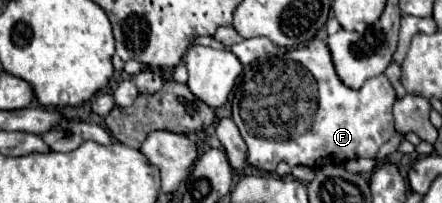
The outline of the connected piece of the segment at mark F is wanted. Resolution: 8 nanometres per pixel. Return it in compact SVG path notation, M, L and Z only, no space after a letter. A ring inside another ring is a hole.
M314 39L310 45L302 49L290 49L272 61L254 63L242 75L242 87L232 103L232 119L240 129L242 139L246 141L246 161L262 171L274 171L278 163L286 161L290 167L308 165L318 169L322 165L340 165L348 159L376 159L378 149L392 139L394 131L394 117L392 105L396 101L394 87L386 79L386 75L378 75L368 79L360 91L352 91L344 87L340 79L336 79L336 71L332 67L332 57L328 55L328 47L324 41ZM246 103L246 111L240 107Z

